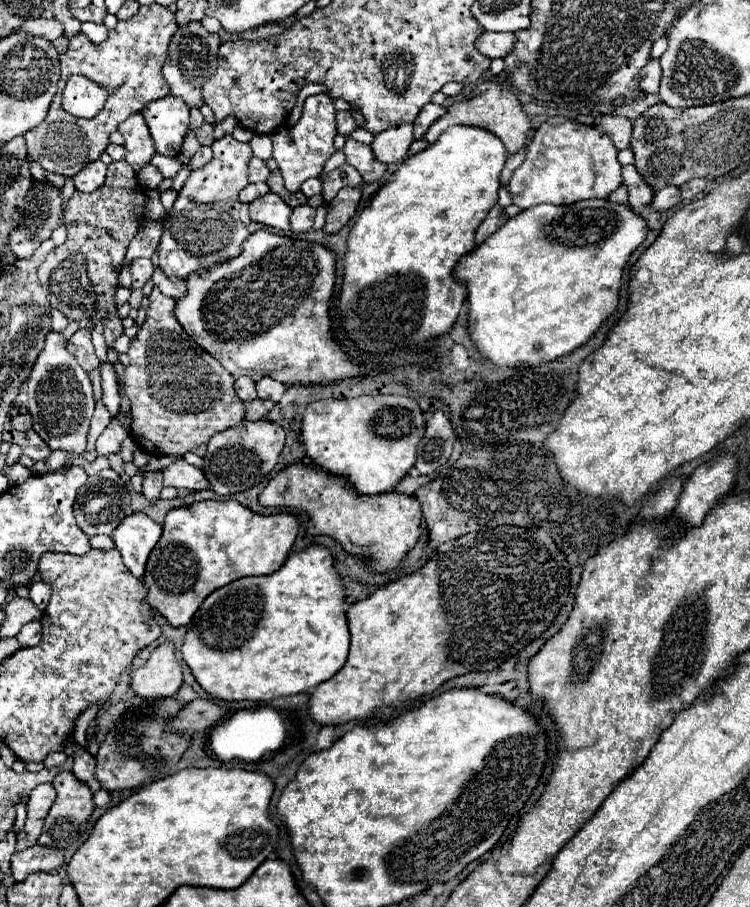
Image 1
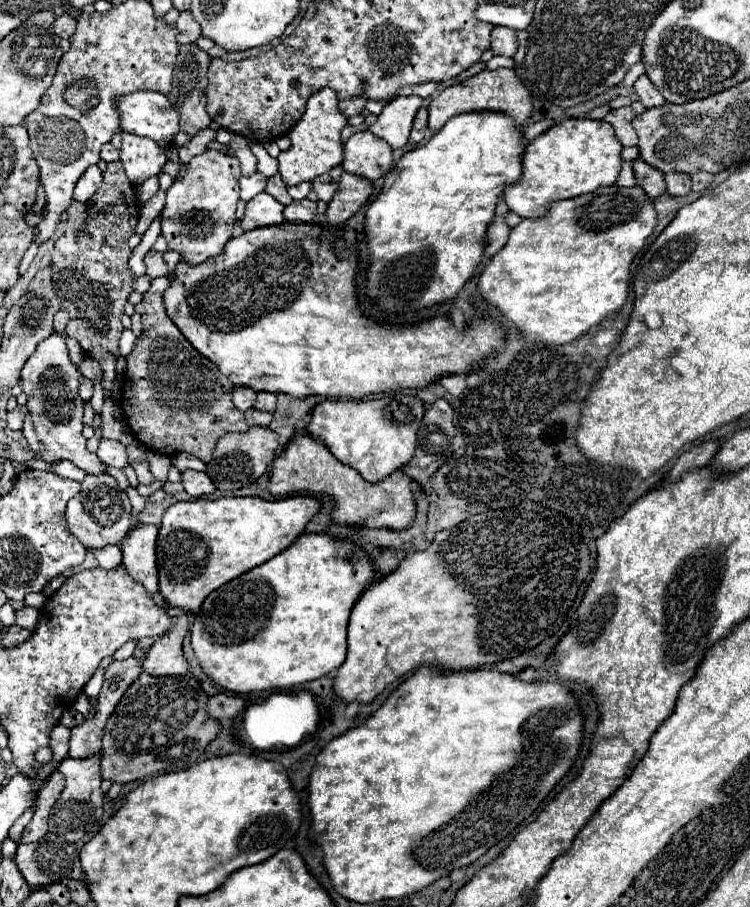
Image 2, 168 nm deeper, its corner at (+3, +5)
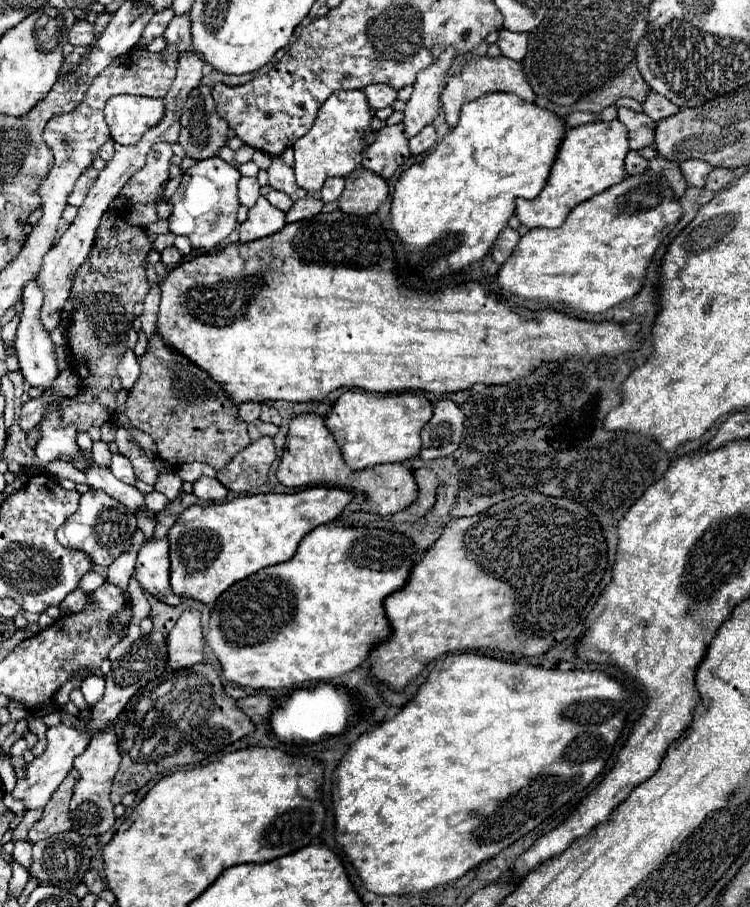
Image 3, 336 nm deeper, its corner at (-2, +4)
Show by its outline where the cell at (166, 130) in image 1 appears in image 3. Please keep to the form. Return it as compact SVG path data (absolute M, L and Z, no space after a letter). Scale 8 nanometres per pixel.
M113 96L105 106L105 122L117 144L135 144L161 118L163 100L157 98Z

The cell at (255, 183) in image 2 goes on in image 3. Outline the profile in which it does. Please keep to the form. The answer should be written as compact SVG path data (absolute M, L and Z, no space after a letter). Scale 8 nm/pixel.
M243 176L241 180L239 180L239 202L243 204L243 206L247 206L247 208L251 208L255 202L257 202L257 198L259 198L259 182L257 182L257 178L247 178L247 176Z

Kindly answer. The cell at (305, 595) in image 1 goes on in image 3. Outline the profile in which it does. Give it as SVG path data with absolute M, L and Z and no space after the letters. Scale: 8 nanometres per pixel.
M325 524L311 530L289 562L267 566L233 584L211 610L207 642L223 666L227 682L243 688L293 688L303 682L329 682L361 666L371 650L391 636L391 624L383 610L389 594L401 590L415 566L413 540L395 530Z

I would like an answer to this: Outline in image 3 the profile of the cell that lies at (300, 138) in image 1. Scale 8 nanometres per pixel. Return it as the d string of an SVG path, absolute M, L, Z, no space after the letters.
M339 90L333 92L323 106L319 108L319 114L315 118L313 128L297 140L293 146L295 150L295 176L297 184L305 188L307 192L319 192L323 188L323 182L329 176L341 176L345 178L351 174L363 160L363 150L369 148L375 142L375 132L371 130L371 118L375 112L371 110L365 92L361 90Z

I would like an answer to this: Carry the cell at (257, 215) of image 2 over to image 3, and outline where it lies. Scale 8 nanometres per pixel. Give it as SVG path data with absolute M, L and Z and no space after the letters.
M259 196L253 208L249 208L247 220L239 226L239 242L251 242L257 238L265 238L269 234L275 234L285 226L285 214L279 212L273 204L269 204L267 198Z

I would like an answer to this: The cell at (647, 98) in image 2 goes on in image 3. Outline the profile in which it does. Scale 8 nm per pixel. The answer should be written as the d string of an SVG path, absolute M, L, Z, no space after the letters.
M649 92L647 100L643 102L643 112L645 112L651 120L659 122L659 120L665 120L665 118L677 114L679 108L677 108L675 104L671 104L667 98L663 98L663 96L655 94L655 92Z

